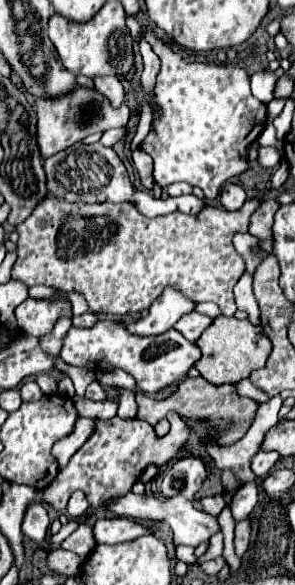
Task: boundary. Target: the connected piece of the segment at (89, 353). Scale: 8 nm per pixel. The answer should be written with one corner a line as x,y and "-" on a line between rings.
99,320
93,328
71,328
63,340
59,356
71,366
83,366
93,372
121,368
137,380
137,388
145,394
155,394
187,376
199,354
183,354
183,336
177,330
167,330
159,336
133,336
115,320

